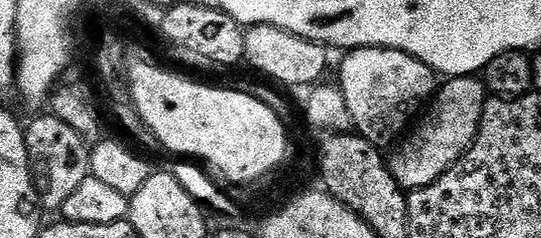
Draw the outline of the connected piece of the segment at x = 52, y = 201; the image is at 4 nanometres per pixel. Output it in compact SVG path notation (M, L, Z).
M51 114L40 116L29 125L27 124L24 141L39 204L45 211L59 211L66 199L74 194L75 187L91 175L89 166L91 151L76 130L71 129L66 122L62 122L61 119Z

